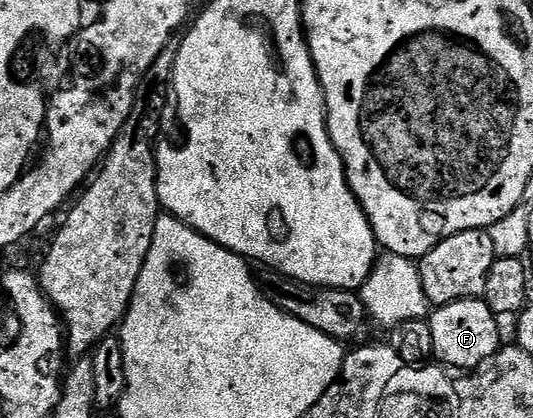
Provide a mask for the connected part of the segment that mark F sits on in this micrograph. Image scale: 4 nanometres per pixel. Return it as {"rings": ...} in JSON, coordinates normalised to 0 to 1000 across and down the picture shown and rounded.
{"rings":[[[867,713],[833,732],[811,739],[805,751],[812,794],[816,856],[833,878],[856,876],[867,890],[889,890],[908,866],[921,864],[940,833],[936,818],[938,763],[904,713]]]}

